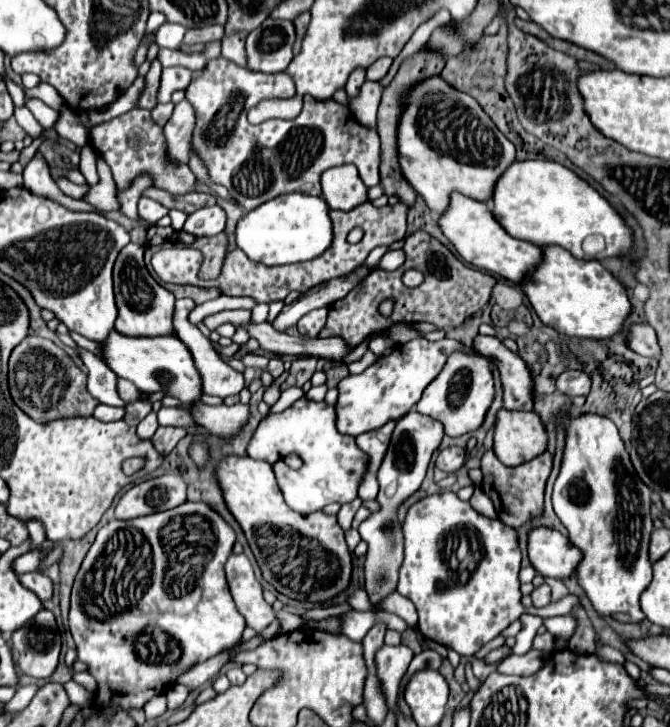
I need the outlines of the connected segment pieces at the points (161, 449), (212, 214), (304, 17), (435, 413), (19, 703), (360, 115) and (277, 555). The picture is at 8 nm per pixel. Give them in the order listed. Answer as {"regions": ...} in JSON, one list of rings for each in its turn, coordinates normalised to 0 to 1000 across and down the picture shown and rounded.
{"regions":[[[[236,587],[236,593],[227,601],[227,609],[239,626],[251,626],[275,598],[278,590],[272,587]]],[[[328,282],[301,285],[301,287],[290,290],[275,307],[275,318],[287,320],[293,326],[325,323],[334,318],[334,312],[337,312],[337,293]]],[[[457,15],[457,18],[445,21],[442,29],[439,29],[439,34],[442,34],[442,48],[445,48],[445,51],[442,51],[442,59],[439,59],[439,76],[448,73],[448,62],[451,62],[451,54],[454,54],[454,48],[457,48],[457,40],[460,40],[463,26],[463,17]]],[[[678,486],[669,491],[660,513],[636,532],[630,549],[621,557],[621,565],[660,579],[666,598],[684,601],[719,585],[734,549],[737,549],[737,521],[728,497],[722,491]]],[[[54,942],[27,945],[27,948],[24,948],[24,956],[21,956],[12,967],[6,967],[6,975],[9,975],[9,978],[33,978],[33,975],[48,964],[54,948],[57,948]]],[[[543,111],[537,131],[528,136],[519,136],[522,139],[519,147],[525,150],[528,161],[540,166],[540,172],[561,177],[561,150],[567,144],[567,131],[570,131],[570,120],[564,114]]],[[[337,629],[322,653],[337,695],[361,722],[397,802],[433,824],[460,829],[493,827],[519,810],[525,796],[525,763],[499,708],[484,708],[481,703],[451,708],[433,700],[412,667],[403,637],[373,629]]]]}

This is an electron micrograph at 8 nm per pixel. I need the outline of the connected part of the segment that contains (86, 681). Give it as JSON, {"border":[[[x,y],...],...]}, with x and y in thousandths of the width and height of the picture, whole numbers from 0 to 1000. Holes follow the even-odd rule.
{"border":[[[110,924],[107,935],[122,942],[133,952],[142,953],[145,948],[145,939],[131,924]],[[142,948],[142,949],[140,949]]]}

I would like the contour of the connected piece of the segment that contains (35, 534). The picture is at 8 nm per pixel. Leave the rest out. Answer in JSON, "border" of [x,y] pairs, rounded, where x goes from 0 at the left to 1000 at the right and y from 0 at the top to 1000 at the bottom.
{"border":[[[45,714],[45,719],[42,719],[42,730],[45,730],[48,747],[54,747],[54,750],[60,750],[60,747],[69,741],[66,719],[63,719],[63,717],[57,717],[57,714]]]}

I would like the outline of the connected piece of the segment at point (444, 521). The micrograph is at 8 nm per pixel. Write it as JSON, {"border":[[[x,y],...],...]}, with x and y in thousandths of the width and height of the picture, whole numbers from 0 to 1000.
{"border":[[[660,675],[621,689],[606,706],[600,733],[603,733],[603,772],[597,780],[594,816],[609,821],[621,832],[627,849],[624,868],[633,876],[669,887],[693,904],[704,904],[719,887],[743,876],[743,871],[755,865],[764,854],[770,854],[779,843],[794,843],[813,851],[851,845],[858,834],[866,832],[864,823],[849,817],[810,836],[794,834],[782,838],[776,832],[779,816],[773,799],[779,769],[773,733],[764,725],[752,722],[746,714],[731,714],[707,703],[699,689],[684,686],[684,681],[675,675]]]}

